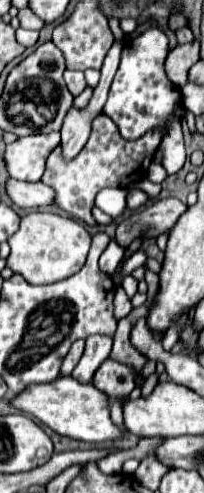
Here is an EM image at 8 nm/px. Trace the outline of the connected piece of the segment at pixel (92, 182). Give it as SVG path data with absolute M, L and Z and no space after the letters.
M99 114L91 124L91 136L89 136L83 152L77 158L73 158L71 162L65 162L65 160L61 160L59 148L53 150L53 154L49 154L47 170L45 170L45 176L41 178L41 182L49 184L57 192L55 204L59 208L63 208L71 216L93 226L95 220L91 216L91 208L93 208L97 192L107 186L125 188L125 184L129 184L129 182L143 180L147 176L147 170L153 162L153 156L155 156L163 136L165 136L165 130L155 128L155 130L149 130L143 138L129 142L119 134L119 128L115 126L113 120L109 120L105 114Z

